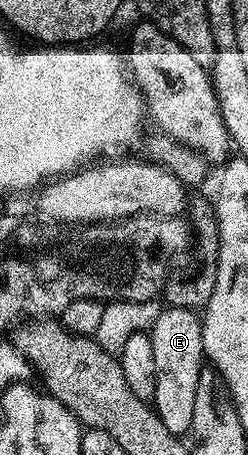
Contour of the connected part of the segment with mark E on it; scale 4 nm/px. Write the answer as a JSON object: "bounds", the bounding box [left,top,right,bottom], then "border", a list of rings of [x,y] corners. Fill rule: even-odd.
{"bounds":[150,307,206,435],"border":[[[164,307],[150,330],[154,351],[154,391],[150,404],[155,409],[158,419],[166,425],[166,431],[177,435],[187,434],[191,430],[194,395],[198,395],[200,371],[206,365],[201,320],[201,314],[195,309]]]}

